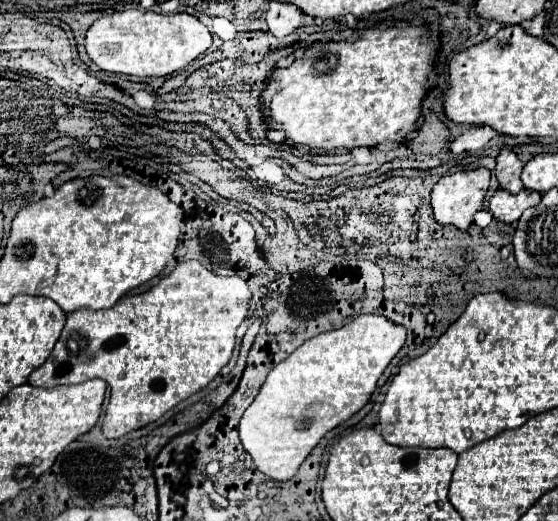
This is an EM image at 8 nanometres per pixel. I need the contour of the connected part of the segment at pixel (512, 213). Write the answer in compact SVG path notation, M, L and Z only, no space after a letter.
M499 188L495 192L495 196L489 200L489 212L497 220L501 220L505 224L513 224L513 222L517 222L521 218L521 214L527 208L539 204L539 200L541 200L541 194L533 192L533 190L525 190L523 188L519 194L513 196L513 194L509 194L509 192Z

